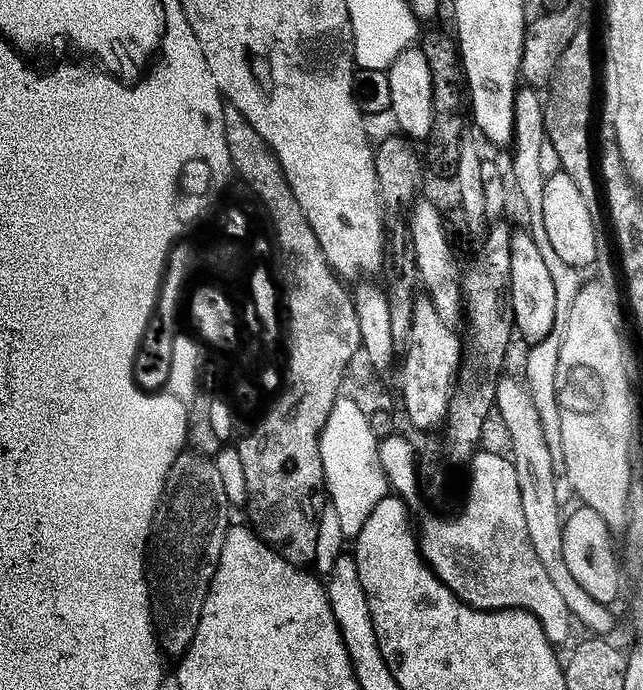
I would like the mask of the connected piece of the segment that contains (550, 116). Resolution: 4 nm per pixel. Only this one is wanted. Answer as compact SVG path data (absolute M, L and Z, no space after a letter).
M581 26L570 42L561 50L560 57L557 59L556 67L552 72L552 77L546 85L548 98L543 101L544 110L544 130L546 133L547 143L550 148L556 151L556 160L559 171L570 174L570 178L574 178L574 186L578 186L578 190L582 194L582 198L586 202L586 206L595 209L596 205L596 184L598 188L598 180L594 175L594 148L588 145L588 127L592 124L592 87L596 84L596 64L592 61L592 36L587 32L587 27Z

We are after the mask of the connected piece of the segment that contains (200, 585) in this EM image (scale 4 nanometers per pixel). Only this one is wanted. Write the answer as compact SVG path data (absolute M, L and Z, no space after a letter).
M181 450L170 466L164 483L164 497L156 509L154 539L150 544L150 575L147 577L156 635L161 649L173 658L184 655L198 630L198 618L202 618L202 606L206 602L210 582L220 561L222 542L230 527L230 505L215 459L211 455L203 456L200 452L188 451Z

